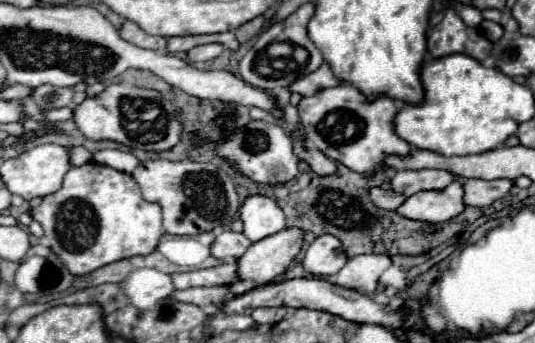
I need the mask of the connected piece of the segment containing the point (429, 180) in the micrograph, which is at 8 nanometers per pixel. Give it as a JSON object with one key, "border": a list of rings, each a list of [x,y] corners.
{"border":[[[419,169],[419,171],[397,171],[391,179],[391,187],[395,193],[401,193],[405,197],[411,197],[419,191],[431,191],[431,189],[445,189],[455,177],[449,171],[441,169]]]}

